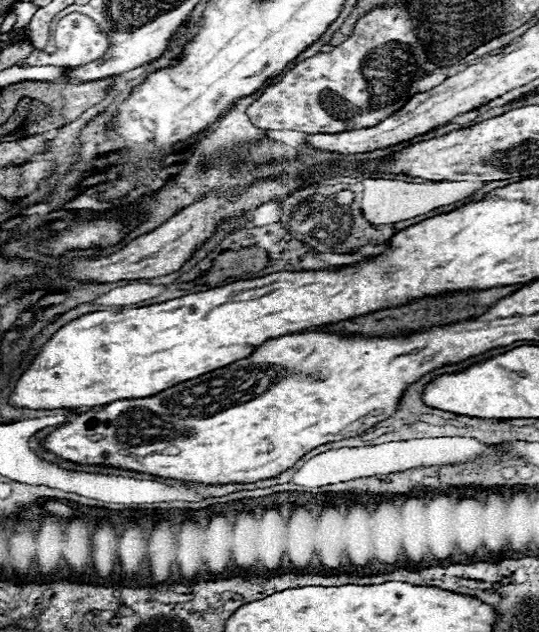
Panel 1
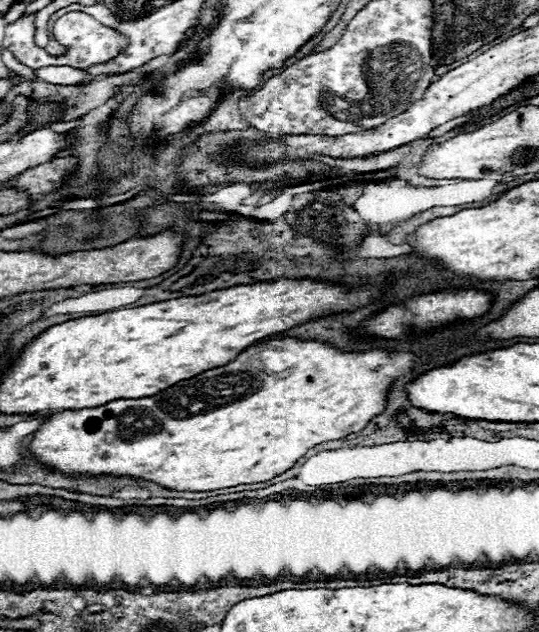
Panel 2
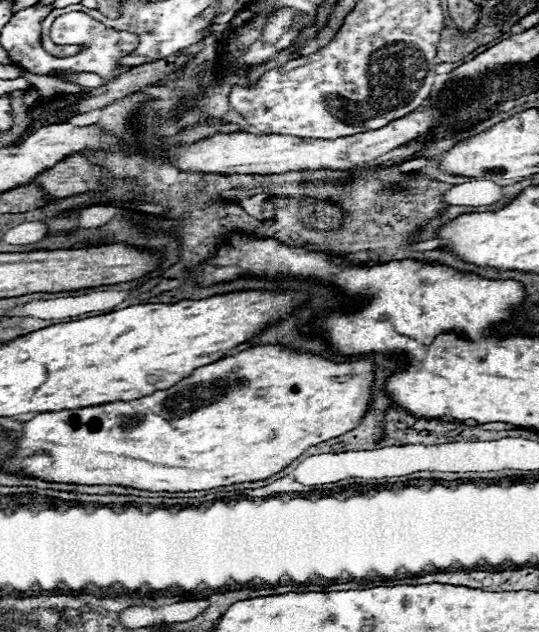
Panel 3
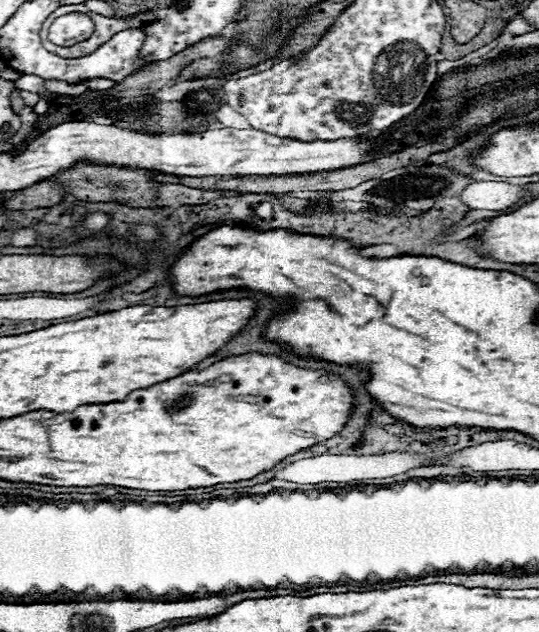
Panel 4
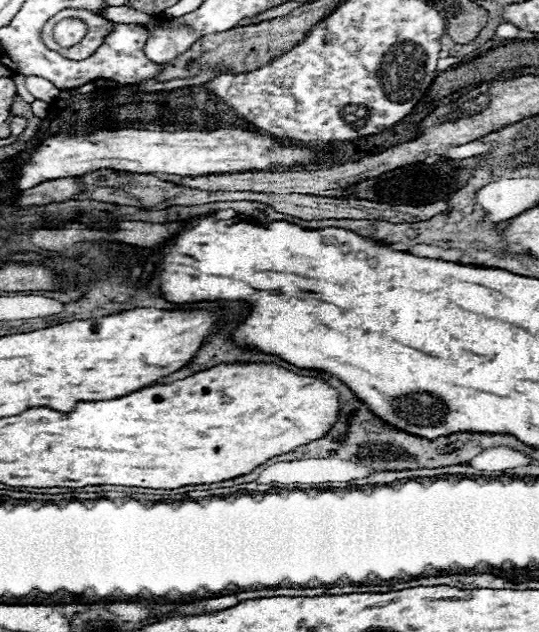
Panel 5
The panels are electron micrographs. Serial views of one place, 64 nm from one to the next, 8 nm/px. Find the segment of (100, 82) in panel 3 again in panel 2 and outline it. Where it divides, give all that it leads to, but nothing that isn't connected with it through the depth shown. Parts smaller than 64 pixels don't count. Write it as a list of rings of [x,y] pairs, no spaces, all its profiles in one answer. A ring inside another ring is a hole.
[[[48,66],[48,68],[36,70],[34,74],[48,84],[62,84],[62,86],[78,86],[78,84],[86,84],[94,80],[90,78],[90,74],[70,66]]]

